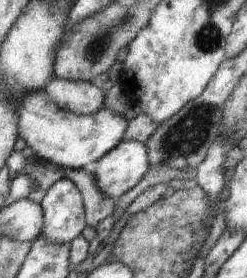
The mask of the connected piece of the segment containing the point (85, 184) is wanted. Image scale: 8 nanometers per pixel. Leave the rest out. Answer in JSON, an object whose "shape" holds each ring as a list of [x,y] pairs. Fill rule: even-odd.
{"shape":[[[67,168],[62,173],[64,178],[71,179],[83,197],[85,207],[85,225],[96,227],[100,222],[113,215],[117,199],[104,196],[95,184],[94,176],[83,169]]]}

